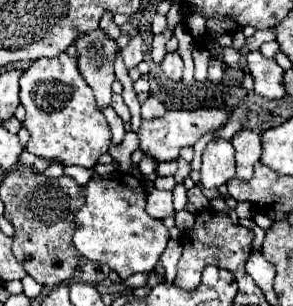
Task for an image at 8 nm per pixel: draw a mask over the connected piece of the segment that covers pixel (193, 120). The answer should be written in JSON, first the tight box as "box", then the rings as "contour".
{"box":[138,107,230,161],"contour":[[[212,107],[212,109],[196,109],[196,111],[168,111],[166,117],[154,119],[154,121],[144,121],[140,131],[138,131],[138,141],[140,149],[146,151],[148,155],[160,159],[160,161],[172,161],[178,157],[178,151],[182,147],[194,145],[202,135],[214,133],[220,127],[226,125],[230,117],[228,109],[222,107]]]}

